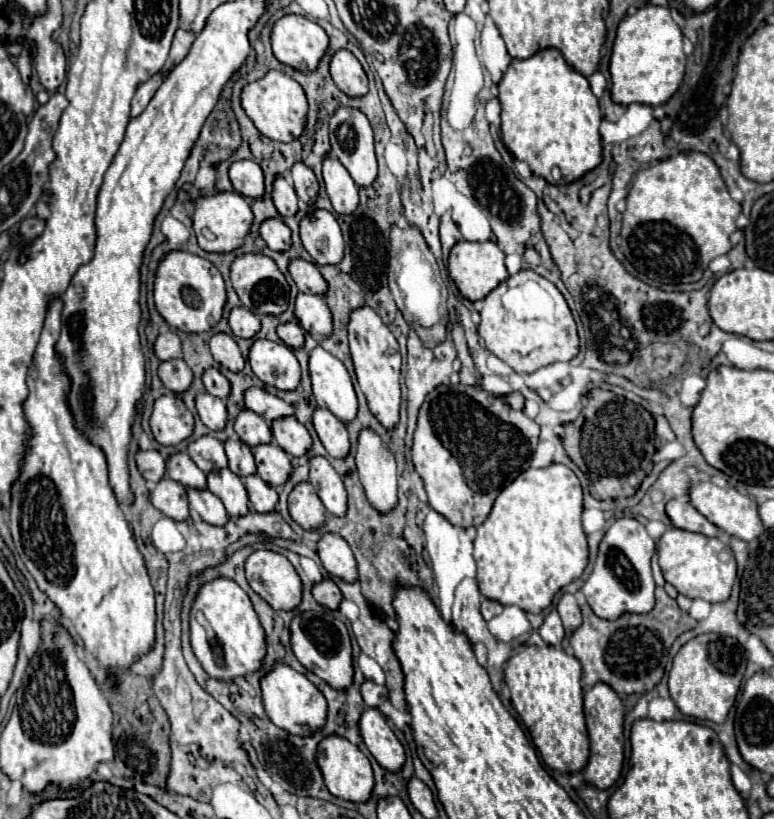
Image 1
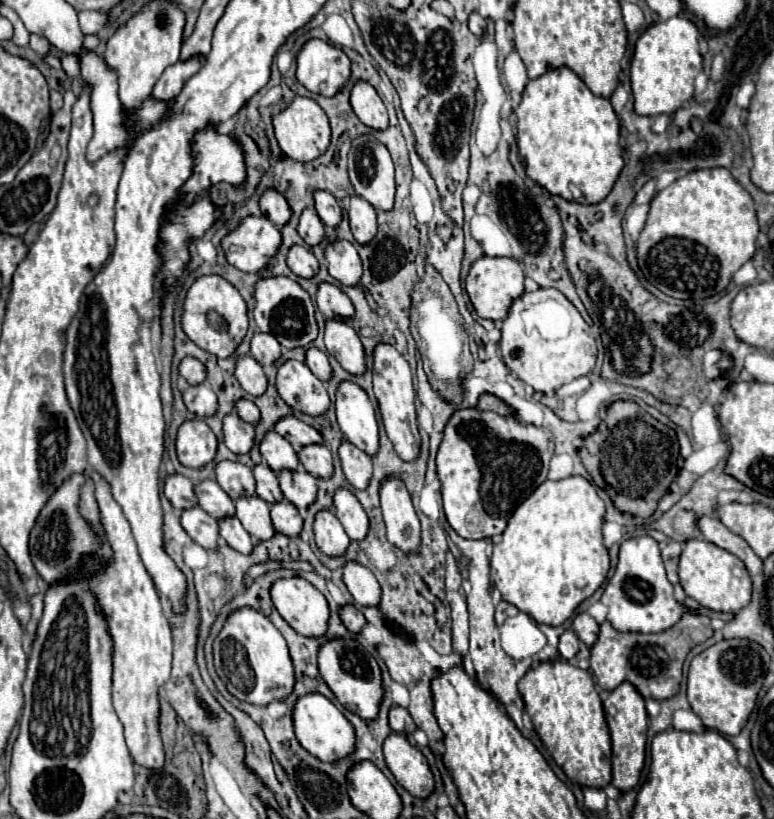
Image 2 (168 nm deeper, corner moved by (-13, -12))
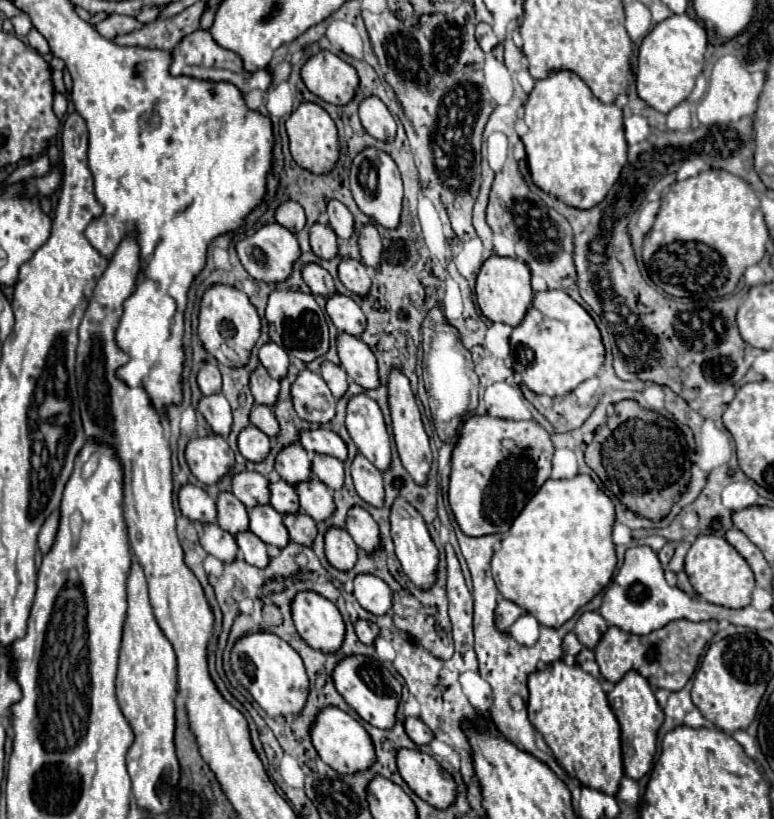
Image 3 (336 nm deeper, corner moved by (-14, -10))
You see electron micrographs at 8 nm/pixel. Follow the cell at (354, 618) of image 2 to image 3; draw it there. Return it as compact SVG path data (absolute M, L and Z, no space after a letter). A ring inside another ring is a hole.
M359 619L359 621L355 623L355 633L357 633L357 637L359 637L361 643L365 643L365 645L373 645L375 639L379 637L379 627L377 627L375 623L371 623L371 621Z

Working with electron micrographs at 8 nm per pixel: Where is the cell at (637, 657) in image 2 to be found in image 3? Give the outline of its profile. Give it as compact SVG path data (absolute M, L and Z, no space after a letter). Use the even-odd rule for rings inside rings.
M677 619L643 637L625 633L619 627L609 627L607 633L601 637L599 645L595 647L595 659L601 669L601 675L611 683L617 683L627 671L635 669L643 677L647 677L655 689L679 691L693 675L699 657L703 655L707 643L713 639L715 633L717 633L717 621L713 619L699 623L693 623L689 619Z

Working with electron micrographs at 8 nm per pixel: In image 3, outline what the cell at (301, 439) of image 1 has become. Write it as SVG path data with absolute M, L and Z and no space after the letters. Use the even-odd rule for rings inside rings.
M317 453L313 459L313 473L319 481L323 481L333 491L339 491L343 487L343 481L345 481L343 463L335 457L327 457L327 455Z

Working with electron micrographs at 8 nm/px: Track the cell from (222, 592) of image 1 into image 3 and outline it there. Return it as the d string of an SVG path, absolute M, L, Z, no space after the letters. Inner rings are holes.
M253 633L239 639L231 651L231 669L269 717L299 715L309 697L309 677L299 653L273 633Z

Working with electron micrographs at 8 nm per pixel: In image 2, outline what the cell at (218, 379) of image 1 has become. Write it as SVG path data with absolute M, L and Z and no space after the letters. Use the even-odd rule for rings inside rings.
M238 399L236 405L234 405L234 409L236 409L236 413L238 413L244 421L248 421L248 423L252 423L252 425L256 425L258 419L260 419L258 407L256 407L252 401L248 401L248 399Z

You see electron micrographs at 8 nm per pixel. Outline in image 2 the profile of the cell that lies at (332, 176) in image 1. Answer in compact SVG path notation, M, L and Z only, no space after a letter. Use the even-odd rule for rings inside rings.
M360 195L350 197L350 207L348 207L348 217L350 217L350 229L352 235L358 243L370 243L372 237L376 235L376 211L366 199Z

